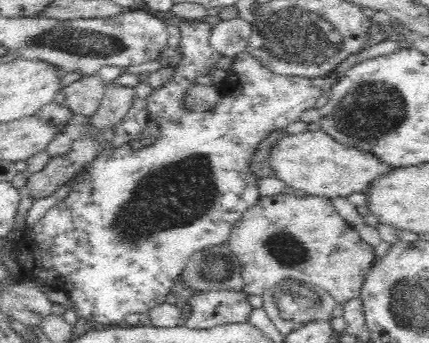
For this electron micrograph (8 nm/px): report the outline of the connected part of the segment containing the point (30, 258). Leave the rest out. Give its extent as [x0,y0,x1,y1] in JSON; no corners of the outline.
[16,22,347,327]

